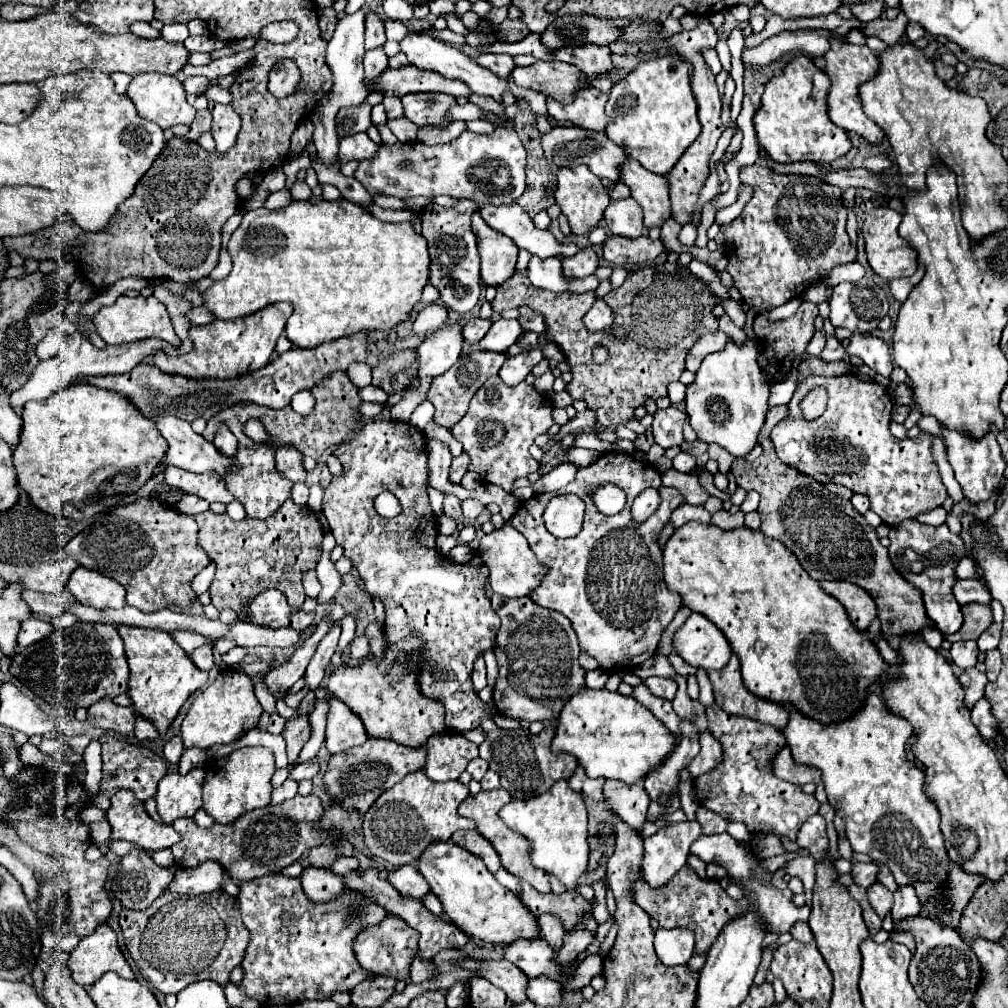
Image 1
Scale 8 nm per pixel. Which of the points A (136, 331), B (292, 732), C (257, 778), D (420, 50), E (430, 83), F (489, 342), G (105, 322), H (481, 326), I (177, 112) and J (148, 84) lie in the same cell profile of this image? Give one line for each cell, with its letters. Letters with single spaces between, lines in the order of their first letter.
A G
B
C
D
E
F
H
I J

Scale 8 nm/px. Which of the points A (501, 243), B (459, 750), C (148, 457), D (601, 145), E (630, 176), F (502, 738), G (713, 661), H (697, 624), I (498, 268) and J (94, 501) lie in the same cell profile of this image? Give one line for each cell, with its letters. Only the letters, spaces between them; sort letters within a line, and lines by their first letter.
A I
B
C J
D
E
F
G H

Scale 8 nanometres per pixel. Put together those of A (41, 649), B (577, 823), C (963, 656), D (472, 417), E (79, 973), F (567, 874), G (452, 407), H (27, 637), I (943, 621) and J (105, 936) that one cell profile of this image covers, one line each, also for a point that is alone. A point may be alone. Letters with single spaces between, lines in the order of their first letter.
A
B F
C
D
E J
G
H
I

